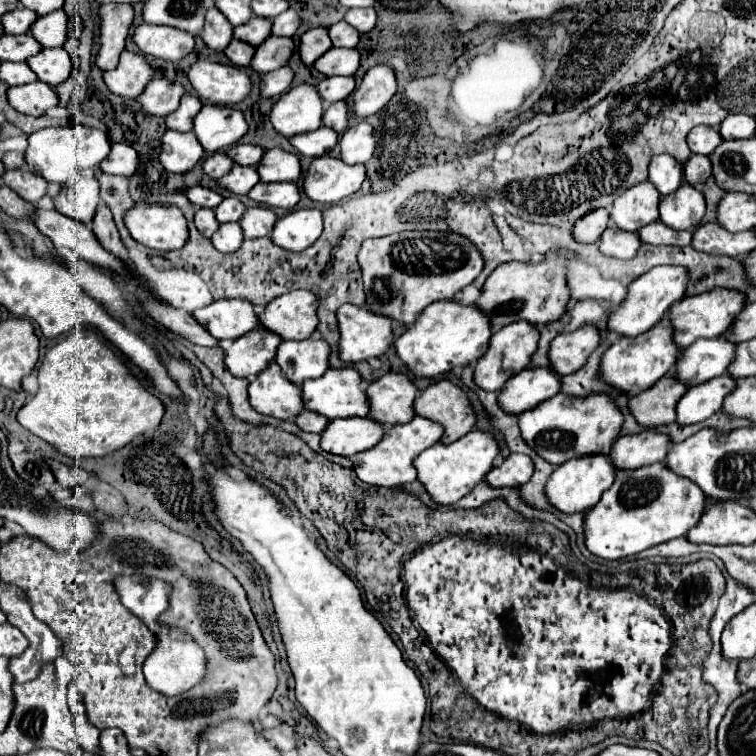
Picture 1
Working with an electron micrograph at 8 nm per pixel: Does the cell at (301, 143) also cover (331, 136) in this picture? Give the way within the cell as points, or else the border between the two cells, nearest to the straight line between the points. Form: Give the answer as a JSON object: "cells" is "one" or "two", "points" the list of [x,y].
{"cells":"one","points":[[316,145]]}

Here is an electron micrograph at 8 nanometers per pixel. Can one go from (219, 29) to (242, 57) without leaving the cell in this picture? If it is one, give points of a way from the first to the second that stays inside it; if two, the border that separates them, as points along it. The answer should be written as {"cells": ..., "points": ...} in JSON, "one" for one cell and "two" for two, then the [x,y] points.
{"cells":"two","points":[[223,52],[223,50],[225,50],[225,48],[227,48],[227,46],[229,46],[229,44],[231,43],[231,40],[234,39]]}

